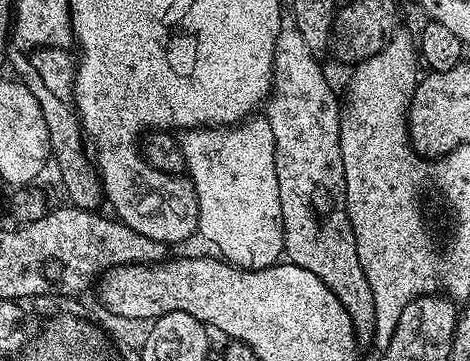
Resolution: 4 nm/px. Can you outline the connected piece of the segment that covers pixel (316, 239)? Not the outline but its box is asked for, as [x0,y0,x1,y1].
[267,26,375,345]

